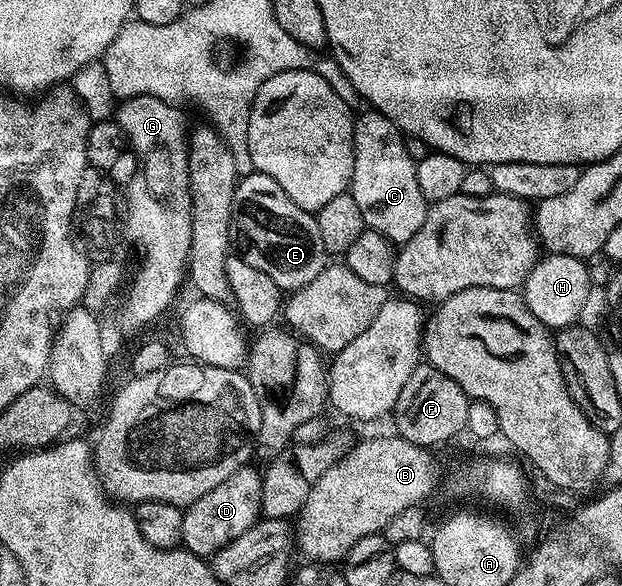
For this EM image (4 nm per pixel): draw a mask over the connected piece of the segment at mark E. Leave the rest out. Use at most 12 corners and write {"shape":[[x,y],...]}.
{"shape":[[255,170],[234,190],[235,255],[282,290],[326,267],[315,215]]}

